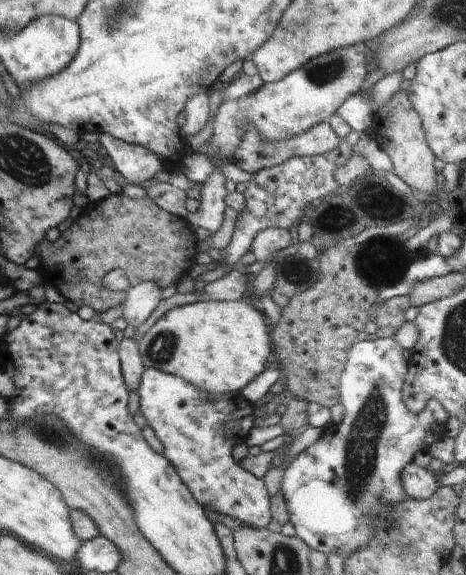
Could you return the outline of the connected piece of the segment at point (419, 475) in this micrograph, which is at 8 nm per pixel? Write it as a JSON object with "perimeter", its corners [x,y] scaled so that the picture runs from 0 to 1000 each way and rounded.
{"perimeter":[[[880,803],[867,812],[861,826],[861,842],[878,866],[912,870],[925,866],[942,849],[942,837],[918,821],[918,816]]]}

